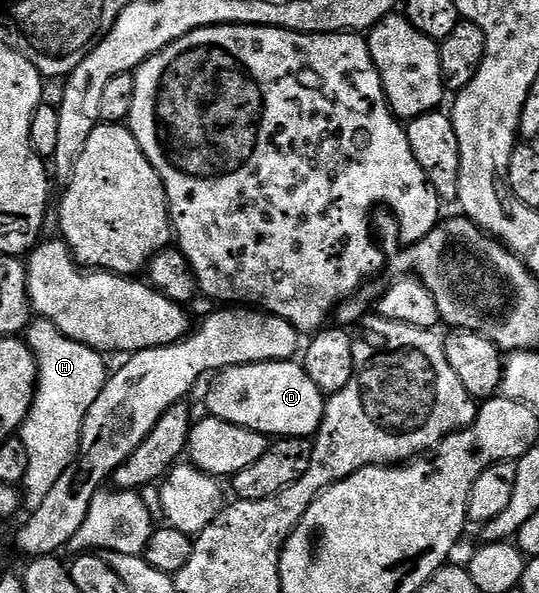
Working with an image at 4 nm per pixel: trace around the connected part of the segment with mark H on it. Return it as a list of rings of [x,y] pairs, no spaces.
[[[37,318],[35,323],[27,328],[26,342],[36,356],[36,398],[32,400],[32,411],[24,418],[18,432],[19,439],[30,453],[28,476],[22,484],[22,503],[29,512],[36,511],[38,505],[46,501],[50,489],[54,489],[62,473],[70,469],[79,455],[80,434],[90,413],[90,405],[98,401],[98,393],[102,393],[108,384],[110,374],[110,367],[104,364],[105,356],[101,352],[66,337],[48,319]]]

